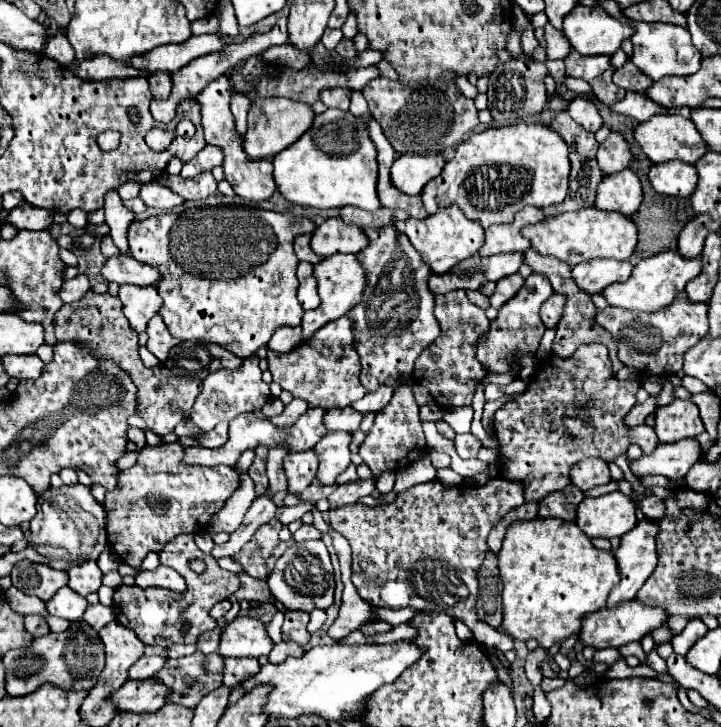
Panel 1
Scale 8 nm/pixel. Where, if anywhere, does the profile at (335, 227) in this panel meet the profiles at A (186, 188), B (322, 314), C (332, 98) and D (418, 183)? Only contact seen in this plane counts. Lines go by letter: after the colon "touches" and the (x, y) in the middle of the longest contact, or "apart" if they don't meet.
A: apart
B: touches (339, 253)
C: apart
D: apart

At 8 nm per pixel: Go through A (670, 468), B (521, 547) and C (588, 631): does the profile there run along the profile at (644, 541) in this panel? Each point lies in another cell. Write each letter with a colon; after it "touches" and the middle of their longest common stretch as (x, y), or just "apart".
A: apart
B: touches (619, 577)
C: touches (620, 602)

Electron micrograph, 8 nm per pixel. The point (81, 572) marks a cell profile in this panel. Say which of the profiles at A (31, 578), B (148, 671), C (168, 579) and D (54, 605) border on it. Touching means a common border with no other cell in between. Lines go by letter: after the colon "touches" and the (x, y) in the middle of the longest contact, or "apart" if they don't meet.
A: touches (68, 578)
B: apart
C: apart
D: touches (76, 592)

